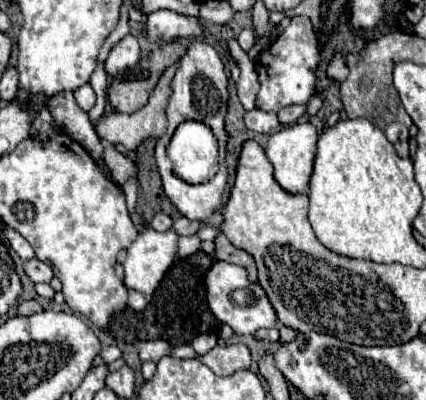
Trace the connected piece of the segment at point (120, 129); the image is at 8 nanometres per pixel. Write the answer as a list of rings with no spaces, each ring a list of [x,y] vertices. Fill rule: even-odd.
[[[176,64],[168,66],[166,72],[162,74],[160,82],[156,84],[150,100],[146,106],[142,106],[134,114],[120,114],[120,112],[108,112],[100,118],[100,122],[94,126],[96,134],[100,138],[106,138],[112,144],[124,144],[128,150],[136,150],[146,138],[160,138],[166,132],[166,102],[170,98],[170,82],[174,78],[174,70],[178,70]]]

